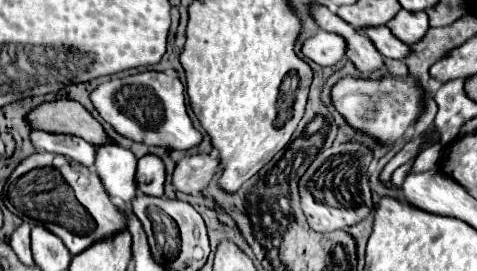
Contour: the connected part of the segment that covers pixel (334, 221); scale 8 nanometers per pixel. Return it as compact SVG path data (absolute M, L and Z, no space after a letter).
M308 195L306 199L308 201L302 201L302 209L308 217L310 227L314 231L320 231L320 233L328 233L328 231L336 231L336 229L348 229L348 227L356 225L358 221L362 221L366 215L370 215L370 211L374 211L374 205L368 205L368 213L342 211L342 209L322 211L324 205L320 205L318 201L312 201L312 195Z

